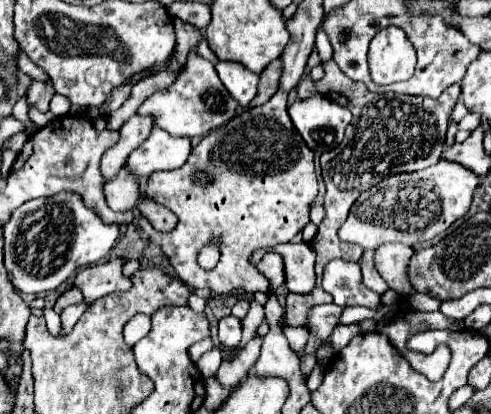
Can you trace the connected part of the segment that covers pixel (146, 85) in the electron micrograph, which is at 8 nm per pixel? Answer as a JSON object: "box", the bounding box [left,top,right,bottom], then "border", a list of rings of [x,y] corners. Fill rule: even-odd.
{"box":[107,69,183,129],"border":[[[163,69],[163,71],[159,71],[159,73],[153,73],[153,75],[145,77],[145,79],[141,79],[139,83],[135,83],[135,87],[131,89],[131,95],[127,97],[127,101],[125,101],[117,111],[111,113],[111,121],[107,123],[107,129],[121,129],[121,125],[123,125],[131,115],[135,115],[135,111],[141,107],[141,103],[143,103],[147,97],[151,97],[153,93],[163,91],[163,89],[167,89],[169,85],[173,85],[173,83],[177,81],[177,77],[179,77],[181,71],[183,71],[183,69],[179,69],[179,71]]]}

